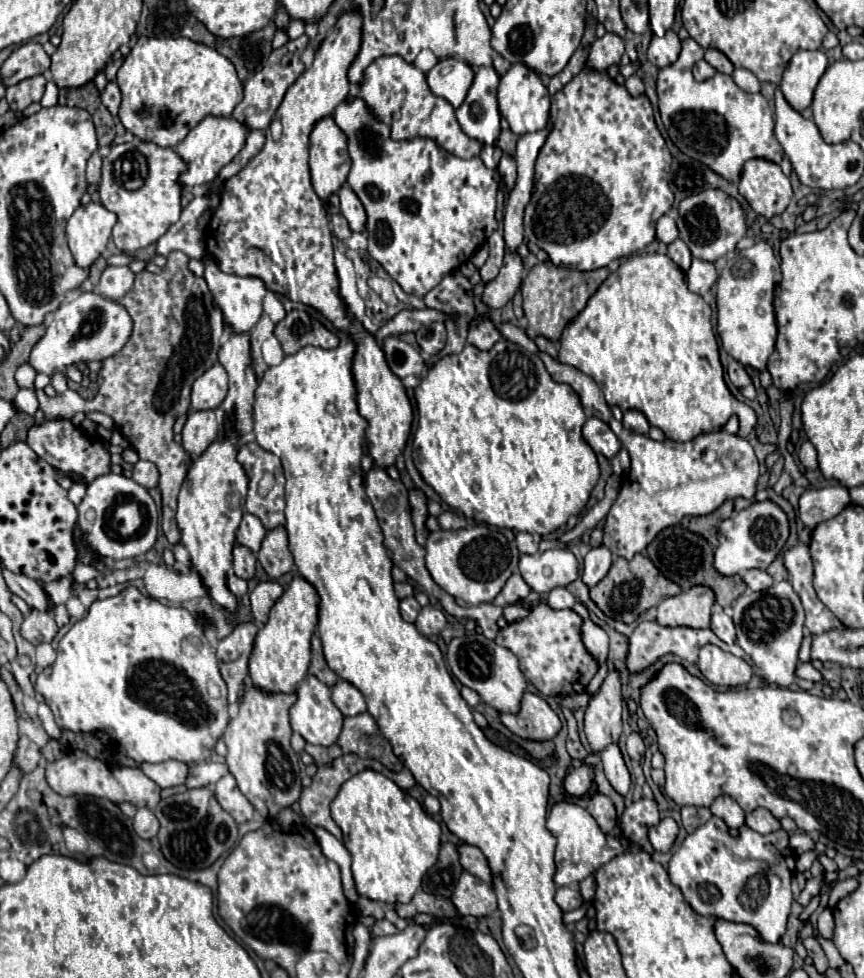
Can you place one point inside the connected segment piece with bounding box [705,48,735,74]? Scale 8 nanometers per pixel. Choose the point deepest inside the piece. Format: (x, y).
(714, 57)

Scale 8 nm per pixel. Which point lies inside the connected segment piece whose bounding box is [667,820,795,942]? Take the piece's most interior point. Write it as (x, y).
(714, 881)

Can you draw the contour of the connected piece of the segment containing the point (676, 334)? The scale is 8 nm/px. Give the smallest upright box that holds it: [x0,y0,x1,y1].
[559,254,757,442]

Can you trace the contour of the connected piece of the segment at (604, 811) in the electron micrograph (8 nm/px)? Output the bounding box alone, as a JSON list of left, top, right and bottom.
[587,794,617,834]

